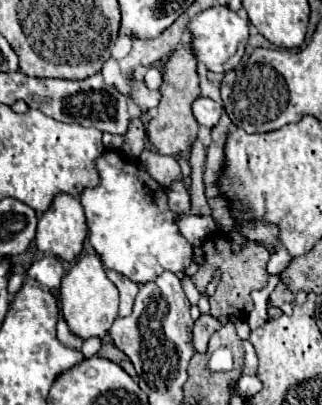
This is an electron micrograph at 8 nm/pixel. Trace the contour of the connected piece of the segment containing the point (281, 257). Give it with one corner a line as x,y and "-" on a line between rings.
278,247
276,253
272,253
270,257
270,263
268,263
268,273
270,275
282,275
282,271
290,265
292,261
292,255
286,251
286,247

